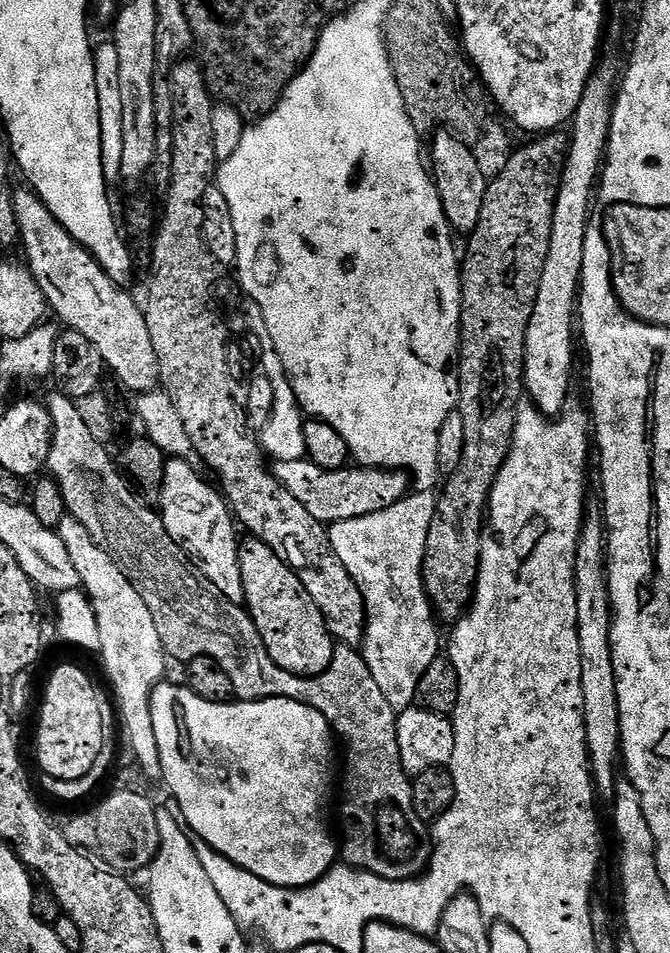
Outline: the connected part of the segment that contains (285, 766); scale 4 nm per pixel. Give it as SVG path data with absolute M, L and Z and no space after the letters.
M161 682L157 684L155 691L152 692L152 717L154 718L154 736L158 738L158 754L162 762L162 784L172 791L171 799L179 806L184 815L183 823L187 825L191 831L198 834L198 838L206 838L206 842L218 854L222 854L226 858L230 858L230 862L234 862L238 866L242 866L246 870L250 870L250 874L254 874L258 878L262 878L266 882L270 882L279 888L309 888L311 884L318 882L327 874L338 860L338 844L332 841L332 836L328 833L328 828L324 825L324 816L320 813L320 807L324 804L324 787L328 784L328 772L332 772L336 768L336 752L332 748L328 748L328 736L330 737L330 729L326 718L322 714L318 714L318 710L314 710L310 706L306 706L302 702L294 702L290 698L266 698L265 700L241 700L231 704L219 704L218 702L206 702L206 698L198 698L198 694L194 694L191 688L180 684L168 684L169 682Z

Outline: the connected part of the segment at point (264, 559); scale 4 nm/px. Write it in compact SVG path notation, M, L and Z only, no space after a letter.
M255 538L240 540L240 569L244 604L258 626L258 634L262 634L270 658L274 658L282 670L295 676L322 675L332 665L336 644L328 633L322 610L314 606L314 598L306 594L306 586L302 586L298 574L294 574L294 570L290 570L266 542Z

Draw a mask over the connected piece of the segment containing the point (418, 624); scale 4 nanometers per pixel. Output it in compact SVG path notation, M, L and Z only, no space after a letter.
M416 490L405 496L403 500L399 500L394 506L390 506L386 510L378 510L378 514L366 514L362 518L350 518L346 522L338 522L328 528L330 546L334 546L334 554L338 554L338 558L342 558L342 566L346 566L346 570L350 574L350 578L354 578L358 590L362 590L362 598L366 606L366 618L368 619L367 624L364 626L364 642L362 645L364 661L366 666L370 666L370 674L374 678L374 682L378 682L378 687L382 690L383 696L386 697L386 702L390 702L390 706L397 710L410 708L416 704L418 682L422 682L422 674L426 674L426 670L430 670L430 666L442 652L439 628L441 625L438 623L438 617L431 602L428 601L428 595L424 589L424 579L422 578L422 566L424 565L424 555L426 554L426 538L430 534L430 522L434 522L437 499L438 496L435 491Z

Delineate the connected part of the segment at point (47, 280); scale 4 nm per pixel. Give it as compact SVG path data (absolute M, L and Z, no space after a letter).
M20 186L16 189L16 197L12 203L14 214L18 218L22 249L30 256L29 267L32 268L37 280L43 286L49 307L69 329L85 335L98 348L107 371L112 372L135 394L157 391L161 387L158 354L154 350L154 342L150 338L150 330L146 326L145 309L136 305L136 300L121 285L113 282L106 270L102 270L99 262L83 248L66 229L50 214L50 210L40 201L39 196L31 187Z

